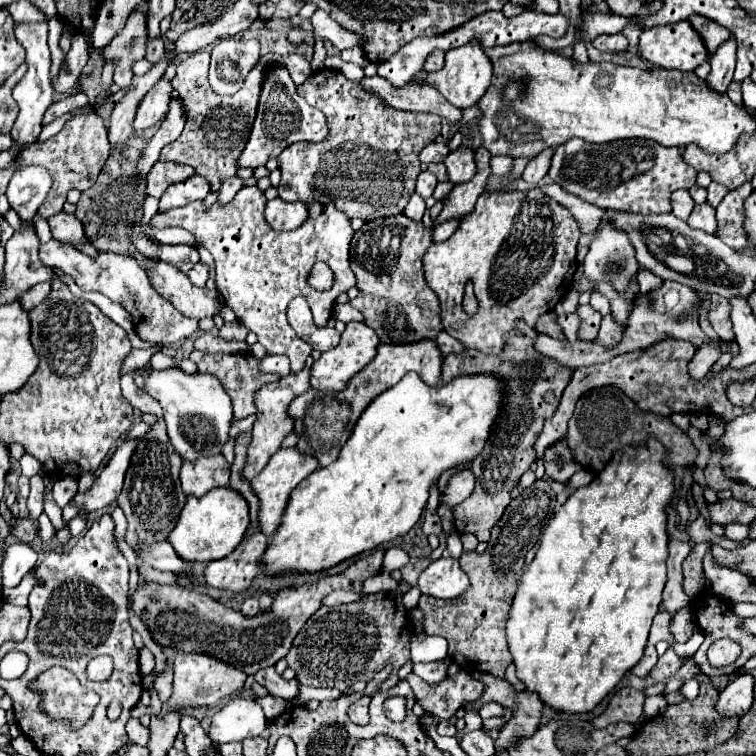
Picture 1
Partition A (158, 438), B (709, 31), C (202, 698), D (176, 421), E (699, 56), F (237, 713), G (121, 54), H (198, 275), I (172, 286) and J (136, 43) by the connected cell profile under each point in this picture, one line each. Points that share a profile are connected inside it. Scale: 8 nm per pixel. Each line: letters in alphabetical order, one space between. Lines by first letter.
A
B
C
D
E
F
G J
H
I

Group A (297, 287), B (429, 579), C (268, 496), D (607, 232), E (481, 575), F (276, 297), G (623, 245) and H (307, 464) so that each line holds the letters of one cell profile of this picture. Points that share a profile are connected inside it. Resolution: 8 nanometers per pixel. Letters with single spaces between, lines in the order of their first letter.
A F
B
C H
D G
E

